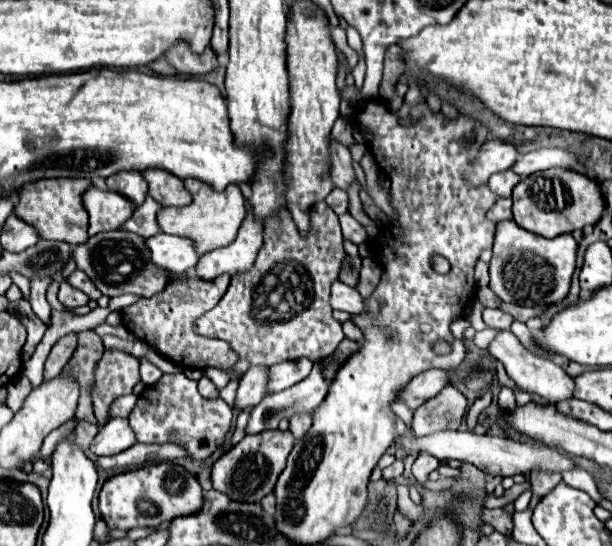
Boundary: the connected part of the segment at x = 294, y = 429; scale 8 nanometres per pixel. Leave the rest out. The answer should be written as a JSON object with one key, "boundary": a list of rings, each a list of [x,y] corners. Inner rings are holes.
{"boundary":[[[300,414],[300,416],[290,418],[290,432],[292,432],[292,436],[296,440],[300,440],[300,436],[304,436],[310,430],[310,424],[312,424],[312,416],[308,416],[308,414]]]}

